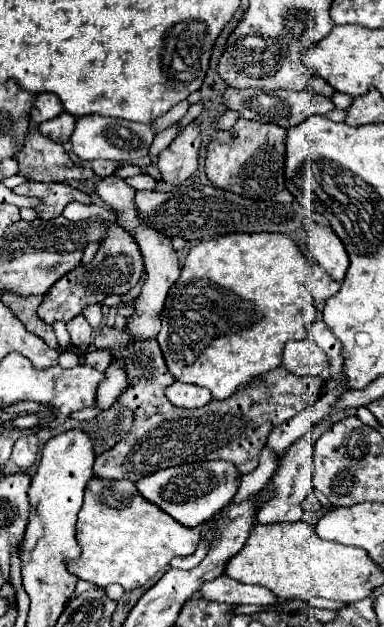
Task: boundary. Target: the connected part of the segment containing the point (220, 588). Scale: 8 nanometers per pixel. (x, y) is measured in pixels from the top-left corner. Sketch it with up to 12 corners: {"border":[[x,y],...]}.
{"border":[[227,574],[205,582],[211,602],[273,606],[269,588],[243,584]]}

